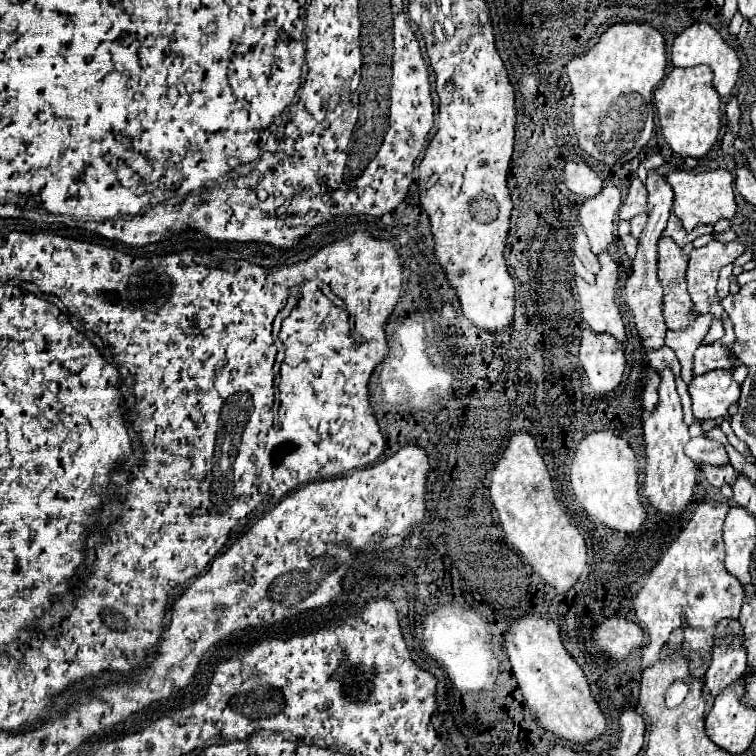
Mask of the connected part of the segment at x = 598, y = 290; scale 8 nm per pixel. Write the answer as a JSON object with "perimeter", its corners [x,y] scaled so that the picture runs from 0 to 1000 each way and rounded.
{"perimeter":[[[792,336],[795,360],[790,362],[787,376],[774,373],[763,365],[763,386],[766,386],[766,407],[771,423],[787,439],[806,439],[819,452],[829,452],[824,421],[816,405],[816,373],[819,373],[819,354],[806,336]]]}

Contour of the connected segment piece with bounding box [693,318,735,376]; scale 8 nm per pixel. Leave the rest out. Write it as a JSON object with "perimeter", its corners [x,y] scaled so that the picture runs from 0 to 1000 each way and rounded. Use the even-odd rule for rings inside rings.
{"perimeter":[[[956,421],[956,431],[959,431],[959,444],[954,450],[922,460],[919,476],[917,476],[919,497],[933,495],[938,489],[948,489],[948,487],[956,487],[956,489],[970,487],[972,479],[967,479],[967,460],[972,455],[972,439],[964,421]]]}

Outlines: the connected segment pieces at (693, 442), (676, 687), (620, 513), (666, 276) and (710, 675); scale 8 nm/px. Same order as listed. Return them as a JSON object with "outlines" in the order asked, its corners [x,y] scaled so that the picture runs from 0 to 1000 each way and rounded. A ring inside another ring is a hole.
{"outlines":[[[[935,577],[914,579],[911,587],[906,590],[906,601],[911,606],[917,606],[922,614],[925,611],[938,611],[943,616],[959,616],[964,611],[964,603],[959,598],[959,590],[954,585],[938,582]]],[[[893,902],[888,910],[885,910],[885,915],[882,915],[882,934],[896,934],[896,931],[901,931],[903,929],[903,923],[906,923],[906,918],[909,918],[909,913],[911,913],[911,907],[906,905],[906,902]]],[[[803,571],[774,577],[774,582],[763,587],[753,638],[769,675],[787,683],[787,688],[798,696],[837,706],[853,693],[856,675],[845,656],[845,608],[840,593],[829,582]],[[774,635],[779,635],[779,640],[774,640]]],[[[872,315],[872,370],[880,384],[877,418],[885,437],[903,437],[919,421],[914,392],[909,389],[909,344],[911,339],[888,315]]],[[[959,817],[951,823],[943,844],[943,862],[933,892],[933,910],[940,921],[948,921],[959,907],[970,905],[985,892],[988,857],[983,854],[983,833],[975,817]]]]}

